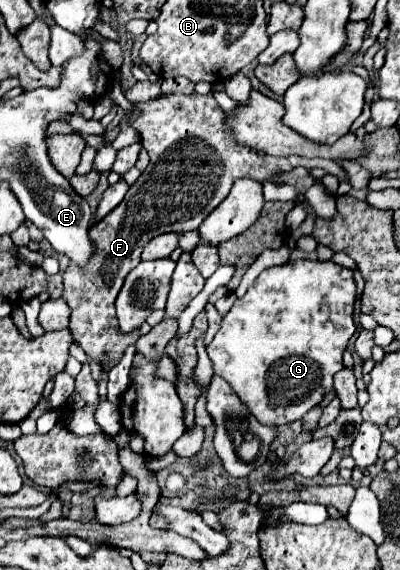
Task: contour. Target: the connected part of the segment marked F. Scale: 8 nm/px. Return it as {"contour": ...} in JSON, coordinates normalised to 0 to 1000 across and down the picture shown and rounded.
{"contour":[[[428,163],[428,167],[398,167],[378,177],[338,181],[338,184],[348,188],[353,202],[328,219],[348,230],[353,254],[368,261],[378,286],[353,304],[353,311],[323,328],[313,349],[263,384],[238,391],[233,402],[223,405],[223,412],[233,416],[233,426],[243,430],[243,444],[233,444],[233,451],[213,465],[173,461],[168,472],[158,475],[158,489],[163,489],[158,525],[178,539],[173,581],[183,584],[183,598],[193,598],[193,605],[203,605],[203,612],[218,619],[218,626],[238,630],[268,651],[278,644],[288,644],[303,633],[313,612],[353,591],[348,575],[328,584],[298,581],[293,556],[288,556],[288,521],[293,521],[318,479],[353,458],[358,433],[383,416],[393,416],[403,409],[423,409],[423,405],[438,405],[438,409],[488,405],[503,395],[503,388],[568,346],[583,321],[608,311],[623,311],[648,321],[668,321],[688,307],[733,300],[738,293],[768,293],[768,296],[813,296],[818,304],[838,307],[850,318],[873,316],[868,302],[843,284],[828,281],[763,279],[763,275],[743,275],[743,272],[728,272],[728,275],[673,275],[668,272],[663,279],[653,279],[638,261],[603,254],[583,240],[583,233],[573,233],[563,226],[563,202],[558,202],[553,188],[543,184],[543,177],[533,174],[533,163],[518,163],[518,167]]]}

